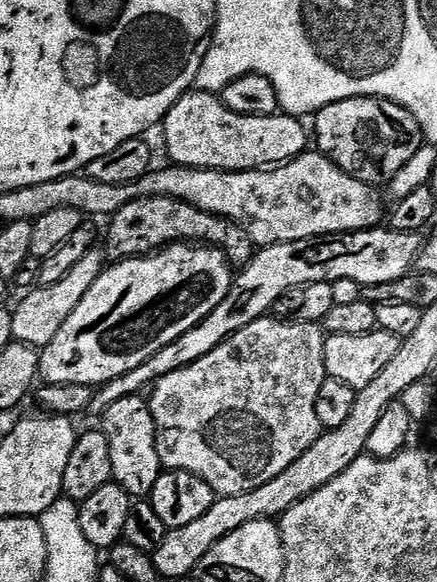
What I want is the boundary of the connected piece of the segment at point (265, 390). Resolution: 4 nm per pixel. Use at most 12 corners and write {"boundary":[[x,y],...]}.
{"boundary":[[262,318],[152,385],[162,465],[218,497],[323,431],[321,324]]}

